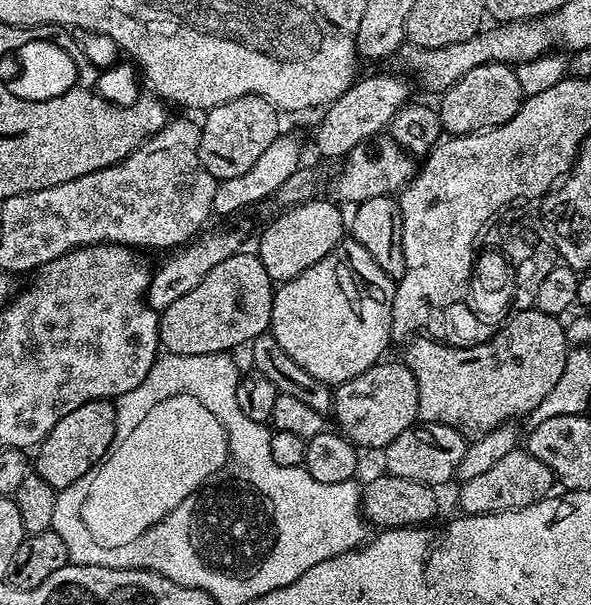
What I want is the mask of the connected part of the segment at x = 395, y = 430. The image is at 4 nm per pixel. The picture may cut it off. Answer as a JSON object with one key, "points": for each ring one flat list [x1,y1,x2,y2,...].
{"points":[[381,360,374,367,362,371,362,375,342,382,334,389,332,413,340,424,337,425,339,432,361,450,383,450,385,445,398,439,402,431,417,424,420,416,418,383,414,381,414,375,403,360,388,360]]}

